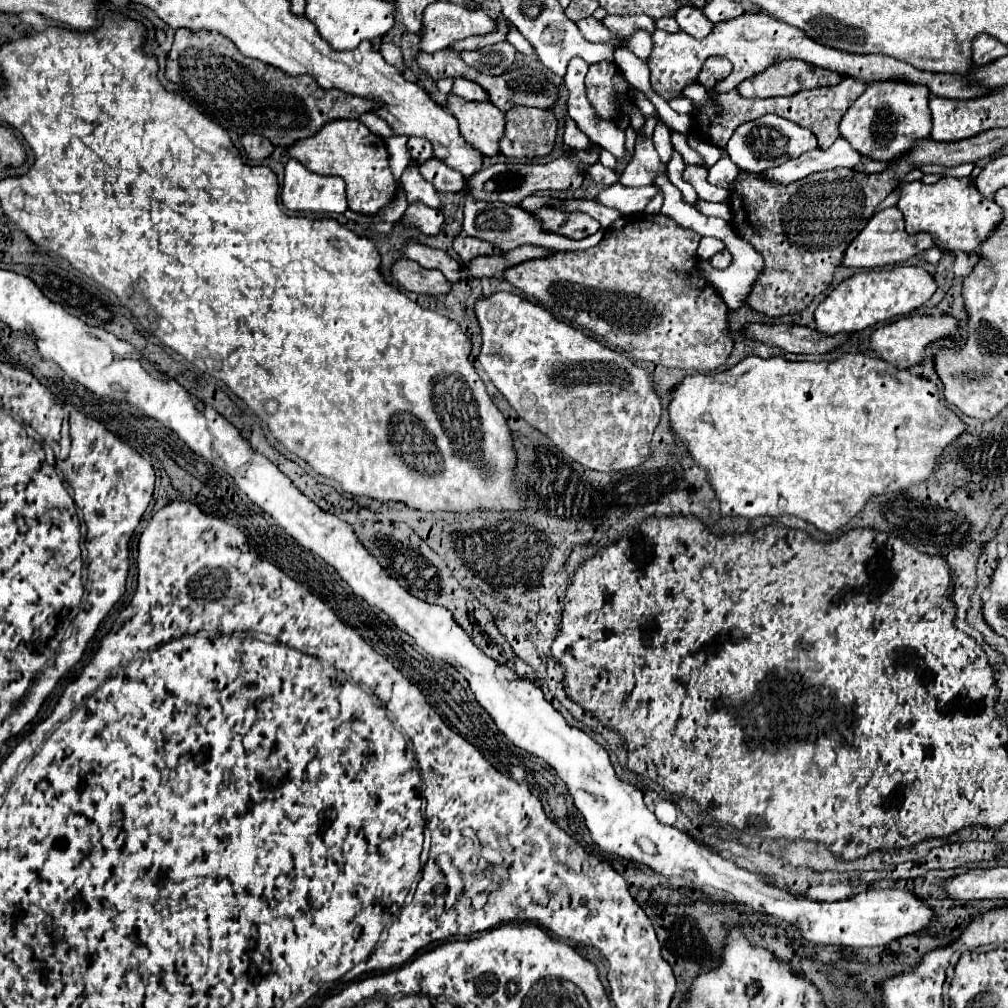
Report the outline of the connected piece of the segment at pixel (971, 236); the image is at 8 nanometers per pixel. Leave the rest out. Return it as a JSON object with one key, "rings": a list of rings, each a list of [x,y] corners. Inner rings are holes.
{"rings":[[[941,177],[933,185],[925,185],[921,181],[905,183],[901,187],[897,207],[905,215],[905,231],[909,235],[929,233],[935,247],[939,247],[943,253],[977,253],[979,245],[997,229],[1003,219],[1003,209],[993,199],[981,197],[981,193],[971,185],[969,177]]]}

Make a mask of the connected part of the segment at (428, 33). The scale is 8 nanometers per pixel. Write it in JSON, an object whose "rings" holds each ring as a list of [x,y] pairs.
{"rings":[[[439,1],[429,5],[427,13],[423,13],[421,49],[425,53],[435,53],[449,47],[453,41],[493,33],[495,29],[495,19],[491,19],[483,9],[469,11],[449,1]]]}

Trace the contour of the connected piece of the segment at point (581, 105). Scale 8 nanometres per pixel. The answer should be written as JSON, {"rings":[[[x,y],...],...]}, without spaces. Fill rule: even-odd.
{"rings":[[[575,57],[575,61],[571,61],[567,69],[565,85],[569,89],[569,117],[575,121],[579,131],[583,131],[591,139],[591,143],[613,153],[617,161],[627,163],[629,153],[625,149],[625,131],[619,129],[615,121],[599,117],[587,99],[585,93],[587,69],[589,65],[579,57]]]}

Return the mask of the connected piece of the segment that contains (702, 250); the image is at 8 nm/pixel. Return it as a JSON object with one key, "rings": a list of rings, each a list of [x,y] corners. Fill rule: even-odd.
{"rings":[[[703,237],[701,243],[699,243],[697,253],[699,253],[701,259],[707,261],[707,259],[711,259],[717,251],[723,251],[723,249],[725,249],[723,241],[719,241],[719,239],[715,239],[715,237]]]}

